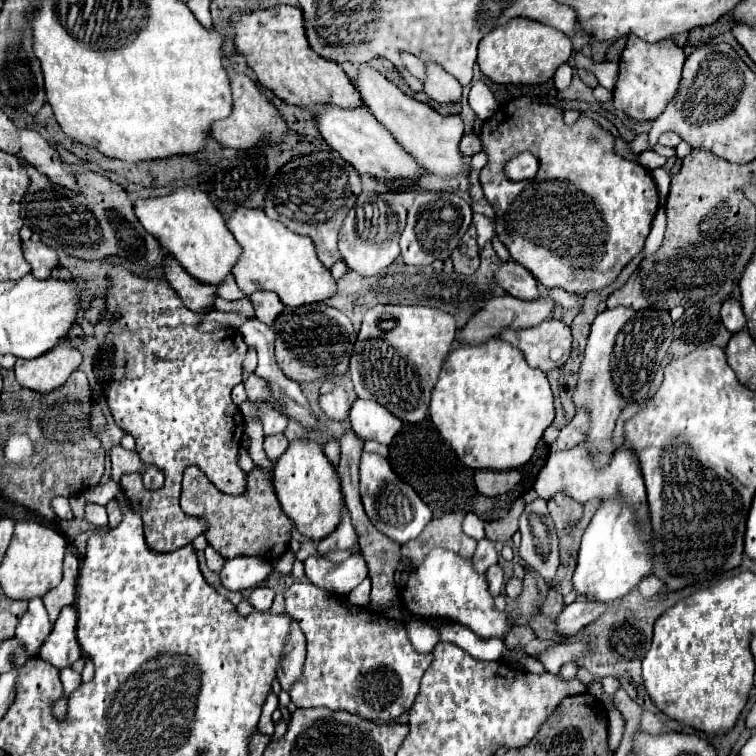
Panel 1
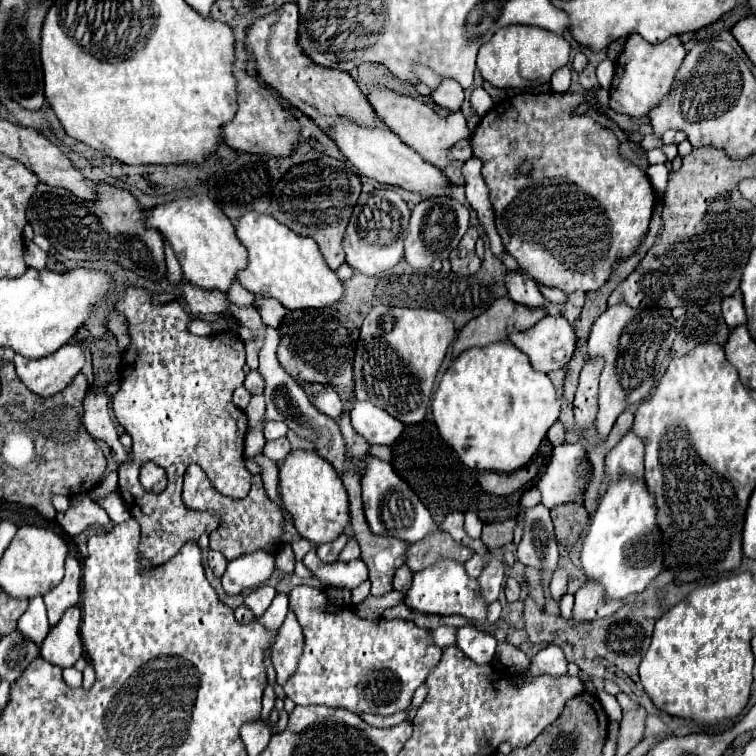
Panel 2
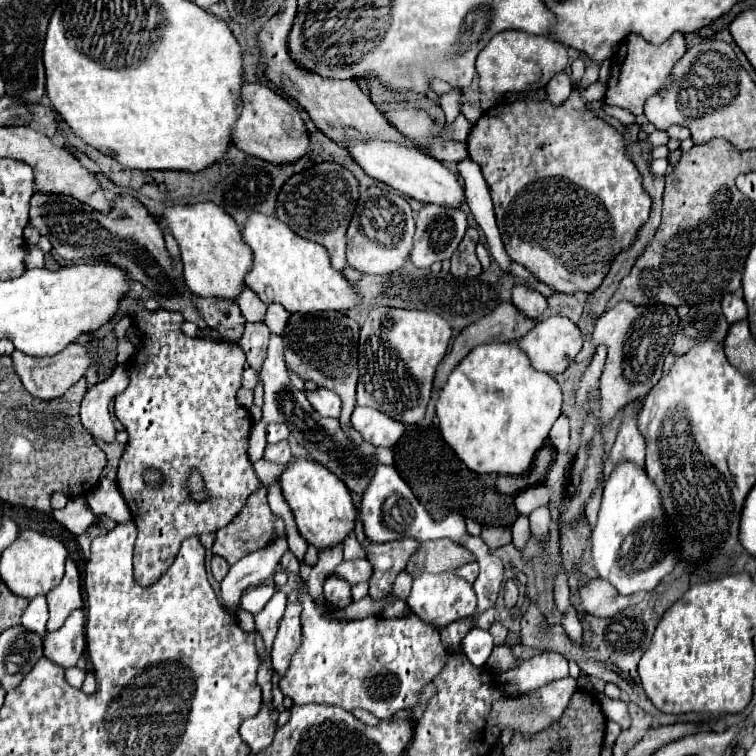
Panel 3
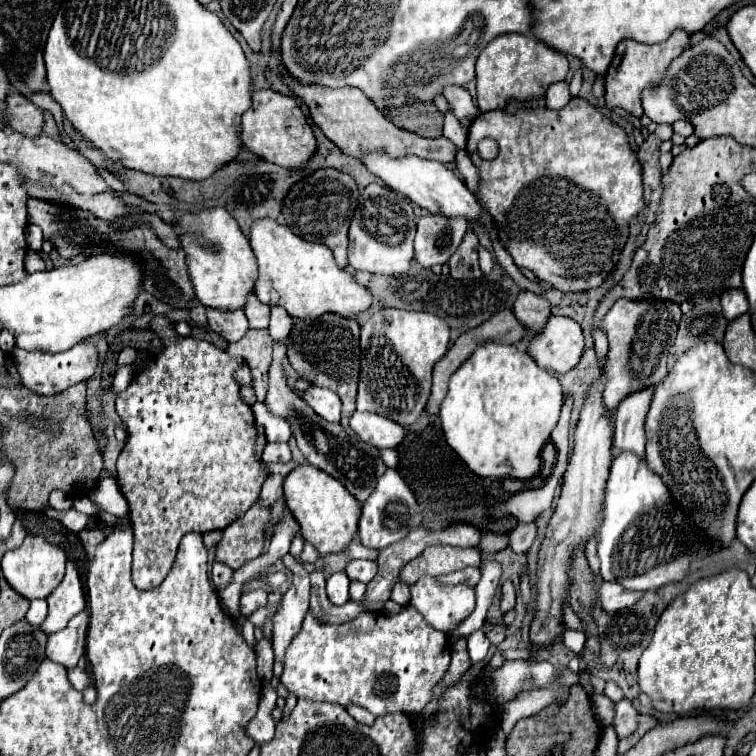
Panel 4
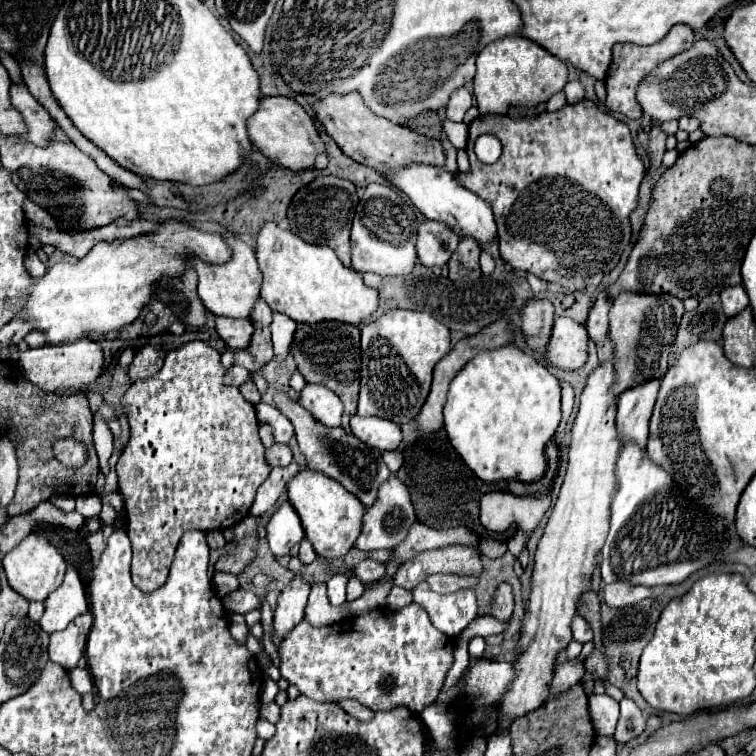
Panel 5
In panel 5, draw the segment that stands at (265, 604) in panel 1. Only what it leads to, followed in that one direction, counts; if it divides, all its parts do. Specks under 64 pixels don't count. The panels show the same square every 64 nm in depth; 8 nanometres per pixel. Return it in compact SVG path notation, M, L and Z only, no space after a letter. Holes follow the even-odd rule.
M238 588L224 600L224 606L226 606L226 610L230 610L230 612L248 614L250 610L254 610L254 608L260 606L260 598L258 598L254 592L250 592L250 590Z

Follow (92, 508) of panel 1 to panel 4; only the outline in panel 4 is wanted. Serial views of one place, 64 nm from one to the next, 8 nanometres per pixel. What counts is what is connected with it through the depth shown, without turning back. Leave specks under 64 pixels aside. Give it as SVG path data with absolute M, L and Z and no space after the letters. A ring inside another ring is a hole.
M74 506L72 508L68 508L68 510L54 510L54 508L46 508L44 510L44 514L46 516L50 516L50 518L54 518L54 520L58 520L58 522L62 522L68 530L72 530L72 532L82 532L86 526L88 526L88 522L92 520L88 514L82 514L82 512L78 512Z

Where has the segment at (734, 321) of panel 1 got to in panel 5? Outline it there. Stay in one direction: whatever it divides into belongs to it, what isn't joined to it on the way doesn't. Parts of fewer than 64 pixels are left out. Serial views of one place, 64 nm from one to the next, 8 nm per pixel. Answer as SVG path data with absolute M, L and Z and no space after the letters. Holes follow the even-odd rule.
M736 286L736 288L726 288L722 294L722 308L724 308L724 314L728 318L740 314L742 310L748 308L748 296L746 296L746 290L744 286Z

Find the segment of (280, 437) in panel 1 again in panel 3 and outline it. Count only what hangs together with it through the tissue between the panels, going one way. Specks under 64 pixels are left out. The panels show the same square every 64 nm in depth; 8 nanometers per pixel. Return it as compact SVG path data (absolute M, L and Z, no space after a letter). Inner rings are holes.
M282 440L282 442L276 442L276 444L268 444L266 450L264 450L264 460L276 462L276 464L288 464L292 460L288 440Z

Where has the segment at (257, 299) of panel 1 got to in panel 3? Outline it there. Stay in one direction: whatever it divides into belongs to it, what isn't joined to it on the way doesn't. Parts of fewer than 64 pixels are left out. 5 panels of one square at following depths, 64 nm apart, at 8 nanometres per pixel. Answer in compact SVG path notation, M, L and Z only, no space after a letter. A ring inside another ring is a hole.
M268 304L268 310L266 310L266 316L264 316L264 324L270 328L270 332L276 332L276 334L282 334L284 332L284 324L288 320L290 312L282 306L282 304Z

